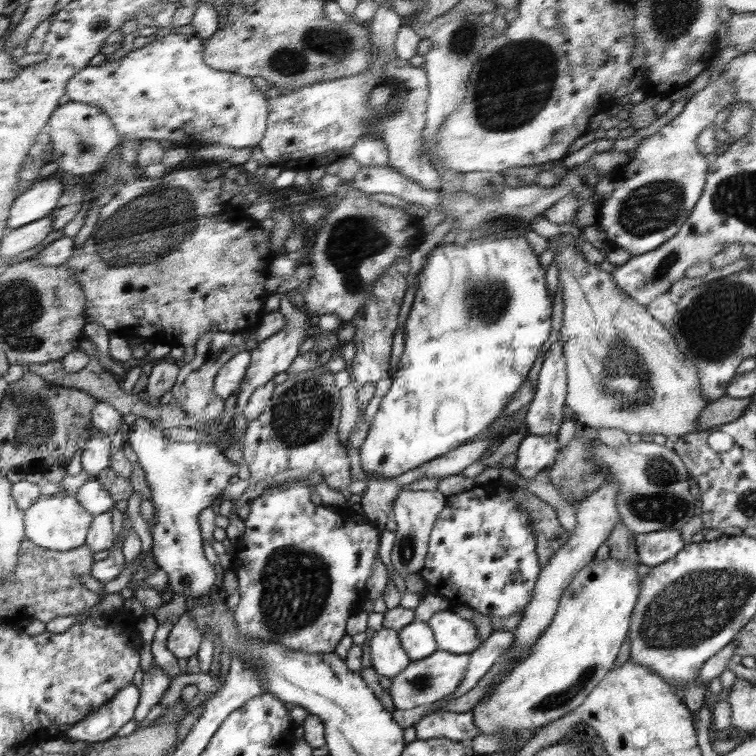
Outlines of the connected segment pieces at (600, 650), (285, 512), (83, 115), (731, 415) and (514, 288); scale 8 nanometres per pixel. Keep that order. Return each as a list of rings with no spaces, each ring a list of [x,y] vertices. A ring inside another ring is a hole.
[[[611,556],[604,560],[595,557],[592,561],[594,563],[586,565],[566,587],[553,622],[546,627],[529,655],[506,675],[502,684],[492,689],[487,698],[478,701],[472,709],[474,725],[478,727],[480,735],[500,735],[502,732],[522,729],[528,731],[554,723],[580,707],[592,694],[594,687],[612,670],[620,646],[629,636],[630,623],[641,592],[637,570],[644,570],[644,567],[639,561],[614,560]]]
[[[300,483],[286,489],[280,489],[280,485],[278,487],[267,488],[262,495],[252,499],[249,503],[250,513],[248,518],[244,520],[245,533],[234,542],[231,549],[231,569],[236,573],[240,594],[239,604],[237,608],[234,608],[233,612],[237,624],[240,625],[241,636],[245,636],[247,640],[259,638],[266,642],[270,642],[271,640],[277,641],[280,644],[284,644],[286,648],[297,649],[300,652],[334,652],[336,644],[346,634],[346,622],[348,622],[348,618],[352,614],[355,614],[356,608],[360,608],[360,604],[364,602],[366,582],[369,582],[369,579],[373,576],[373,571],[376,570],[380,538],[378,530],[374,526],[368,526],[368,523],[362,524],[362,522],[356,522],[350,507],[335,511],[325,507],[323,504],[312,504],[307,486]]]
[[[69,101],[58,107],[47,124],[52,141],[53,162],[58,164],[61,177],[94,177],[108,164],[108,153],[121,144],[120,135],[113,128],[110,117],[100,108],[90,104]]]
[[[729,394],[721,396],[717,401],[710,402],[699,419],[696,432],[704,434],[705,430],[715,430],[720,425],[728,424],[749,407],[751,398],[732,398]]]
[[[524,235],[514,236],[514,238],[494,240],[474,240],[464,246],[456,244],[446,244],[446,246],[435,247],[427,255],[426,266],[418,274],[418,290],[414,294],[412,310],[408,315],[404,328],[404,352],[398,363],[398,370],[392,374],[393,382],[391,388],[384,398],[382,398],[378,412],[374,415],[368,434],[359,448],[359,454],[363,470],[366,474],[374,472],[385,474],[394,478],[400,476],[408,470],[412,470],[429,460],[444,456],[449,450],[471,441],[475,436],[482,434],[501,422],[503,410],[516,390],[520,390],[522,382],[526,380],[526,374],[530,372],[532,364],[536,362],[544,342],[550,336],[550,314],[552,314],[552,298],[548,288],[548,279],[545,277],[546,270],[540,266],[538,256],[534,254],[532,246]]]

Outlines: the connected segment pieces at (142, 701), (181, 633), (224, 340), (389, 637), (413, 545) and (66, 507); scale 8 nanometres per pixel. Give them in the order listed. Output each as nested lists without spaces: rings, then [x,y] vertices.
[[[158,666],[148,669],[143,674],[140,684],[139,703],[134,714],[135,722],[142,722],[154,704],[159,704],[162,694],[168,690],[171,683],[170,675]]]
[[[187,610],[172,625],[172,630],[166,639],[166,646],[172,651],[172,654],[175,654],[176,658],[188,659],[198,654],[202,637],[197,622]]]
[[[208,331],[196,341],[194,358],[179,368],[179,374],[172,390],[173,400],[181,406],[184,412],[197,420],[208,421],[216,419],[224,411],[224,400],[214,395],[214,380],[218,370],[226,364],[235,354],[246,349],[246,340],[250,340],[253,332],[220,332]]]
[[[382,627],[375,631],[369,649],[371,667],[386,678],[398,676],[411,661],[402,648],[398,632],[392,629]]]
[[[406,489],[396,494],[393,504],[394,522],[398,525],[394,531],[395,543],[391,552],[391,562],[394,569],[401,578],[406,578],[409,574],[419,573],[424,568],[425,558],[428,550],[430,533],[446,506],[447,496],[440,491],[413,491]]]
[[[62,492],[52,496],[41,494],[36,502],[26,507],[24,511],[26,511],[25,524],[28,538],[46,550],[72,551],[75,548],[84,547],[88,542],[94,514],[87,510],[76,496]]]

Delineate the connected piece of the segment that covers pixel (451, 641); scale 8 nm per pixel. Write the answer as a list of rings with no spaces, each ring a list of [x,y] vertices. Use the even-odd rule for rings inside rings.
[[[454,610],[437,612],[427,622],[433,630],[437,648],[452,654],[470,654],[483,643],[478,638],[477,625],[472,620],[461,618]]]

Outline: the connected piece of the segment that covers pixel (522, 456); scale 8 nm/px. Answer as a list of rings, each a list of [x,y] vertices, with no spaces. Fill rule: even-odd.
[[[558,434],[538,436],[526,435],[516,450],[518,458],[515,469],[525,478],[531,479],[536,473],[553,466],[558,452]]]

